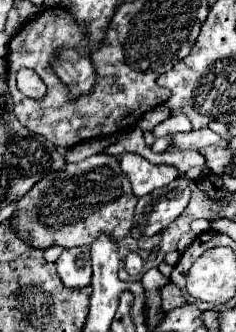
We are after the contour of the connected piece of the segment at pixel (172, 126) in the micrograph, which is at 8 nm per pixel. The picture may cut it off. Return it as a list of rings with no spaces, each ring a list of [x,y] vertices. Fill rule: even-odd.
[[[172,115],[164,123],[160,123],[152,133],[154,137],[162,137],[162,135],[172,135],[172,133],[188,133],[188,131],[192,131],[190,119],[186,115]]]

